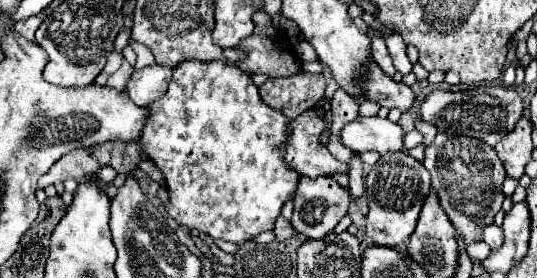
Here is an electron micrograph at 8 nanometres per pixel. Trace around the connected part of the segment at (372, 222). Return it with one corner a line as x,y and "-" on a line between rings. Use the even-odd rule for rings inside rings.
407,152
385,154
371,168
365,182
365,198
369,202
367,214
367,236
377,246
399,246
415,230
421,206
431,190
429,172
421,162
411,158

